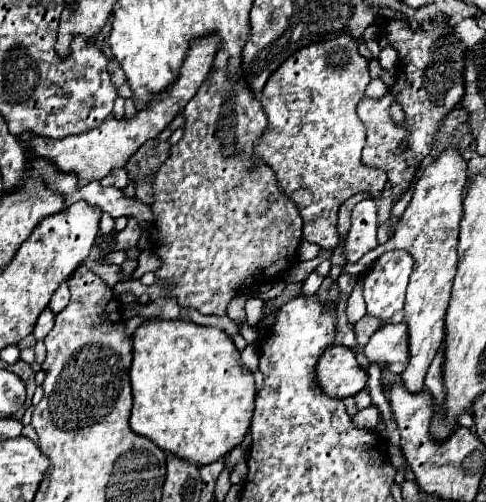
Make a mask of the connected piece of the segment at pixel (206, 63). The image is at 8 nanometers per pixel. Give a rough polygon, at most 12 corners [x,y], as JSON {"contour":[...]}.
{"contour":[[218,38],[194,40],[178,82],[132,120],[26,146],[80,184],[160,134],[212,68]]}

